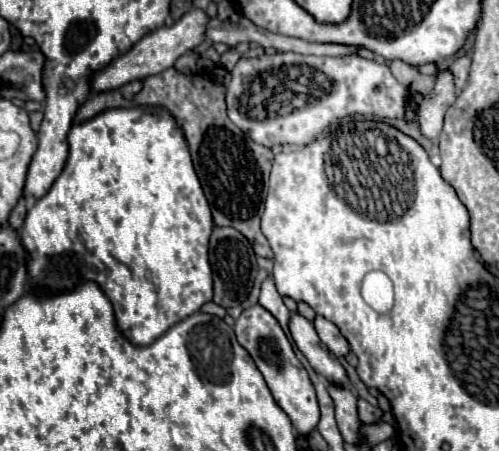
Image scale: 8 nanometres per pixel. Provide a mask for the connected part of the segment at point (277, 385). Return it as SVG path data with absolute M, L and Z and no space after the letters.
M252 305L252 307L244 309L242 315L236 319L234 333L236 333L238 343L252 355L252 359L258 365L260 373L264 375L276 403L286 411L286 415L290 417L296 431L298 433L310 433L320 419L316 393L314 393L314 387L310 383L308 371L296 359L294 349L292 349L286 333L282 331L282 327L278 325L278 321L262 305Z

